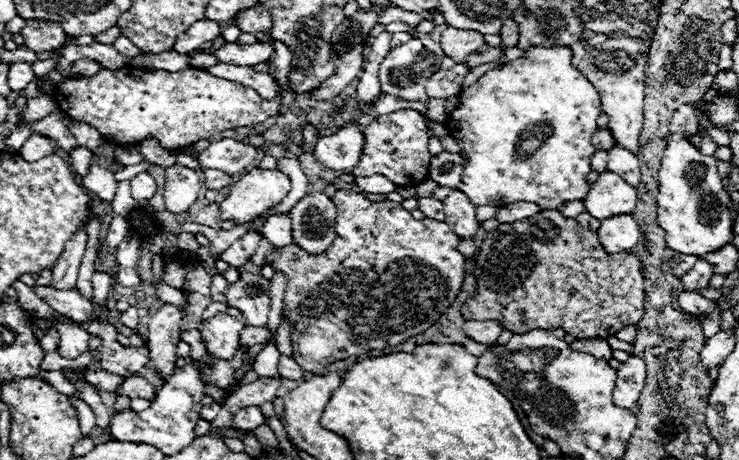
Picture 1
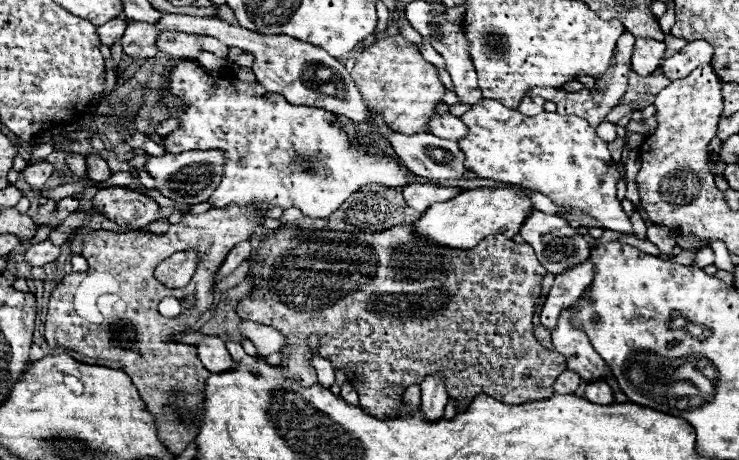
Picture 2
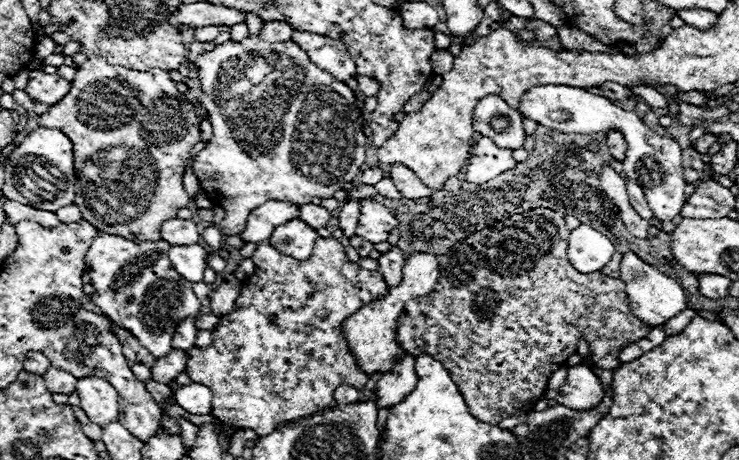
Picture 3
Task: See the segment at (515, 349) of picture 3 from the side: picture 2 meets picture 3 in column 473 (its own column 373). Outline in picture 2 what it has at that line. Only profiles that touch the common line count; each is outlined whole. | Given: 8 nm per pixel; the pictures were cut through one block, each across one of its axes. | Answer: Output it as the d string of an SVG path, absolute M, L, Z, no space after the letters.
M404 224L402 228L390 228L390 232L380 232L380 234L358 234L358 236L350 236L348 232L302 232L302 230L282 230L282 232L272 232L268 234L264 246L260 246L256 250L254 260L262 266L266 264L266 270L252 270L250 274L256 278L256 286L254 292L248 298L242 298L238 304L238 316L242 320L252 320L252 322L260 322L266 326L274 326L280 332L286 334L290 348L282 350L282 354L288 356L288 360L284 360L280 366L286 370L288 376L292 376L294 380L302 380L300 384L316 384L316 370L310 366L310 360L314 356L314 352L308 348L306 340L310 334L316 334L320 338L320 346L318 346L318 354L322 358L328 358L334 362L334 368L342 368L348 376L348 380L352 382L352 386L356 388L358 396L360 396L360 406L364 408L364 412L370 412L372 416L394 416L394 412L398 412L400 406L396 406L402 398L402 392L412 386L412 384L420 384L424 380L424 376L428 376L428 372L442 372L446 378L446 390L452 398L456 398L458 404L458 412L464 412L470 402L478 396L478 394L490 394L496 400L502 400L506 404L524 404L524 402L532 402L532 400L544 400L550 398L552 392L552 384L554 380L566 370L566 360L562 354L554 352L554 350L546 350L536 338L534 338L534 324L532 324L532 316L534 316L534 306L536 306L536 298L542 292L542 278L546 274L544 266L536 260L536 254L532 250L532 246L528 244L516 244L504 236L488 236L486 240L482 240L476 248L472 248L470 252L460 252L460 250L452 250L452 248L438 248L418 236L414 236L412 224Z

